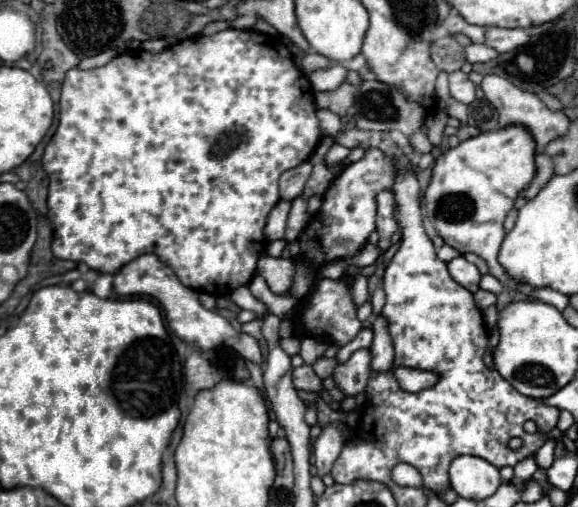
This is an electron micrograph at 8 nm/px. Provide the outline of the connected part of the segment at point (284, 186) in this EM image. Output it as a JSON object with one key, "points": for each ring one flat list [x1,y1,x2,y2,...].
{"points":[[304,161,296,169,282,173,282,177,280,177,280,199,296,199,302,193,310,173,312,173,310,161]]}

